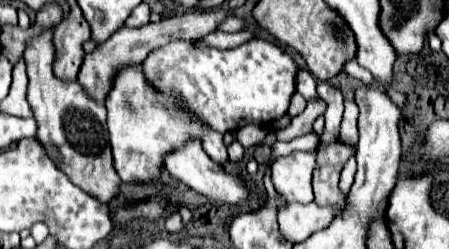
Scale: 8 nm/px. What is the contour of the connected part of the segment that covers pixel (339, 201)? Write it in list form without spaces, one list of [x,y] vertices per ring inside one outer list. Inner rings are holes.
[[[336,140],[324,150],[318,150],[318,166],[314,168],[314,196],[318,206],[332,206],[338,214],[346,208],[346,196],[338,190],[338,176],[348,158],[354,156],[354,148]]]

